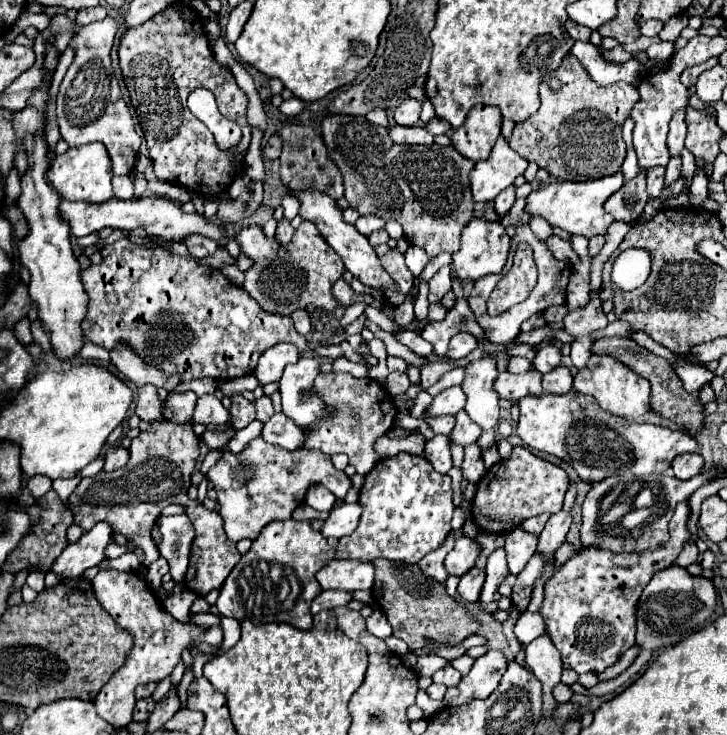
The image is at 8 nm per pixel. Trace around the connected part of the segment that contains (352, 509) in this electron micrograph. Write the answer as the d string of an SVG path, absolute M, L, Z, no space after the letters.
M341 502L331 510L331 516L325 520L321 534L325 538L329 538L329 536L335 536L335 538L347 536L357 528L359 518L361 518L361 506L359 504Z

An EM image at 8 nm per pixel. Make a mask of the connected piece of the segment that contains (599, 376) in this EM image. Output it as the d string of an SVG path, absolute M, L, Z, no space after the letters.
M591 354L587 366L575 374L573 388L581 394L593 396L603 410L621 418L639 418L649 412L649 392L651 392L649 382L637 376L631 368L627 368L619 360L613 360L609 356Z

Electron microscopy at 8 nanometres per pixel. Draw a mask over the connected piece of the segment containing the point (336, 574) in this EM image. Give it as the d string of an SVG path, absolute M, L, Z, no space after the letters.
M333 560L317 572L317 580L323 590L371 590L373 564L361 560Z

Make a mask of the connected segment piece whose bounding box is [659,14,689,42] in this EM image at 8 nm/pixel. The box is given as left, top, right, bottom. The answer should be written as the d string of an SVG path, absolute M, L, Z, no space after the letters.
M681 14L681 16L673 16L667 24L665 24L665 28L661 30L661 34L659 34L659 38L661 40L673 40L673 38L677 38L679 34L681 34L681 30L687 26L687 22L689 22L689 16L687 14Z

